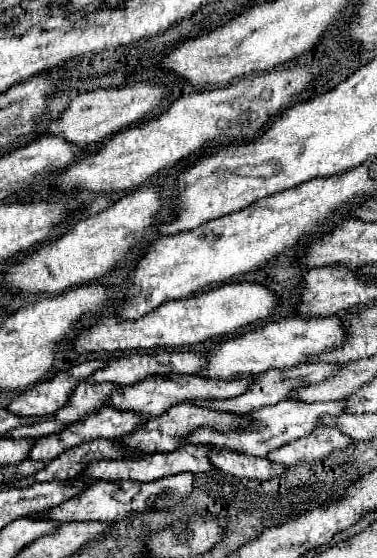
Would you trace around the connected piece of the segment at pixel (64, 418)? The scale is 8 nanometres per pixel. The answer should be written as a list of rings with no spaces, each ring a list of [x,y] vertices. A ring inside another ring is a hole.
[[[78,382],[74,388],[74,396],[70,396],[70,404],[66,408],[60,408],[50,416],[50,420],[42,420],[42,424],[32,424],[32,426],[48,426],[46,434],[56,434],[62,432],[66,426],[78,422],[80,418],[86,416],[86,412],[94,412],[102,408],[108,400],[108,396],[116,390],[116,384],[88,384],[88,382]]]

